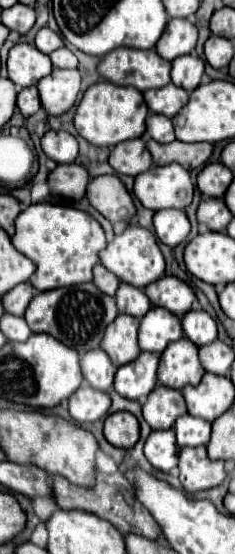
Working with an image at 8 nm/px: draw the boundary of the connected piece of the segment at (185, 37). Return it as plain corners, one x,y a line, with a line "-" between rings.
171,19
167,23
167,29
163,31
163,37
157,41
157,53
173,61
175,57
187,55
195,49
197,43
197,27
189,23
187,19

